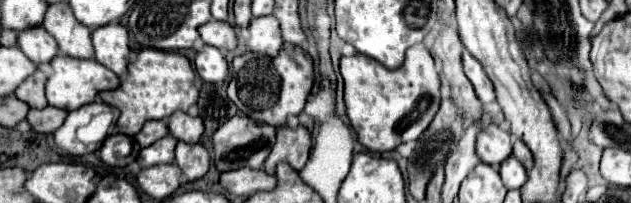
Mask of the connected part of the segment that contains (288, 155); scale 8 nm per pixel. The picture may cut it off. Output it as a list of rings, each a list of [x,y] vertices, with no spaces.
[[[303,126],[277,128],[277,142],[273,144],[271,154],[267,156],[263,170],[267,174],[275,174],[275,166],[279,162],[287,162],[293,170],[301,170],[311,154],[311,136]]]

